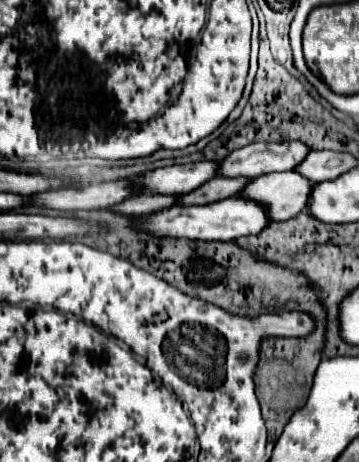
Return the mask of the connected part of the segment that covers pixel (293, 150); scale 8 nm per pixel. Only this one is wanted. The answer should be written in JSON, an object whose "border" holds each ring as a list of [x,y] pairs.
{"border":[[[301,141],[251,143],[243,149],[231,151],[223,161],[219,161],[217,175],[251,179],[273,171],[291,171],[307,153],[309,147]]]}

